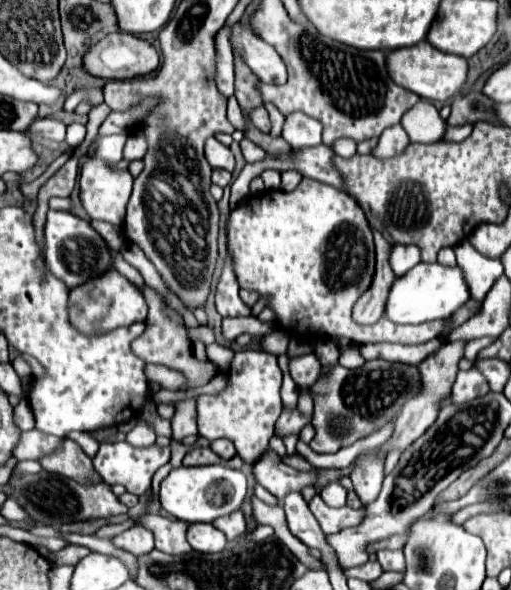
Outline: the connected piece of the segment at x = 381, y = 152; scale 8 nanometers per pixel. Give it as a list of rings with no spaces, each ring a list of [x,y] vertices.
[[[393,125],[389,129],[385,129],[385,133],[381,133],[377,147],[373,149],[373,155],[377,159],[393,159],[397,155],[401,155],[407,145],[409,145],[409,135],[405,133],[405,129],[401,125]]]

